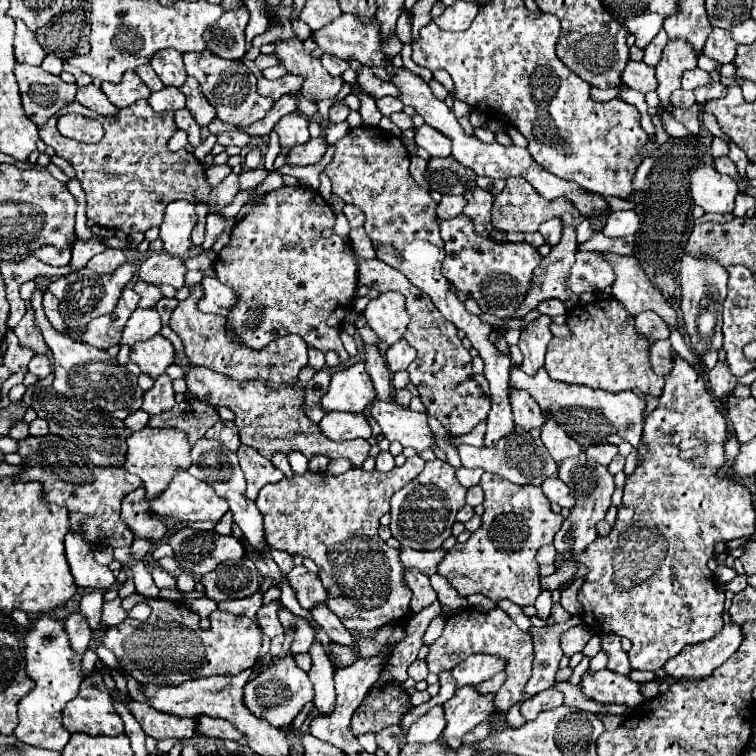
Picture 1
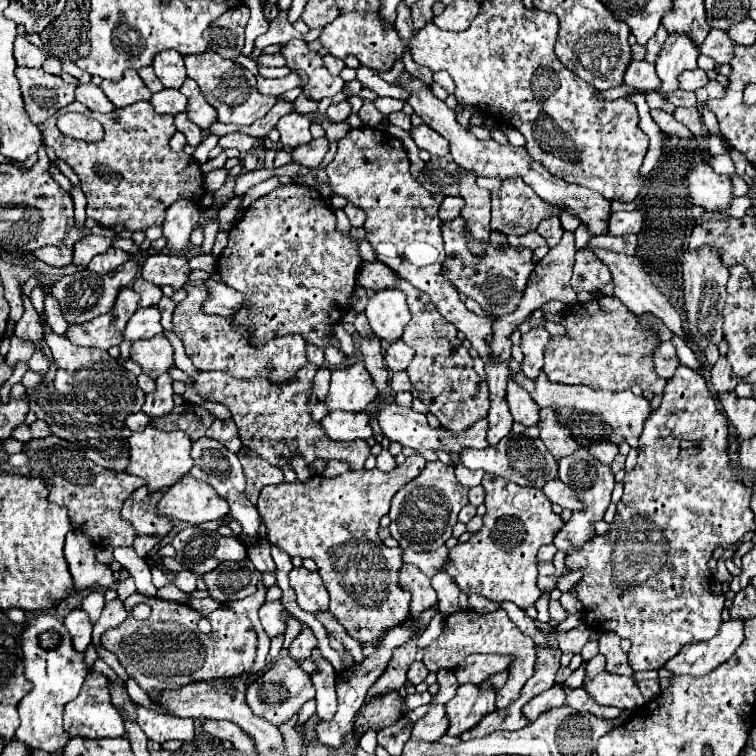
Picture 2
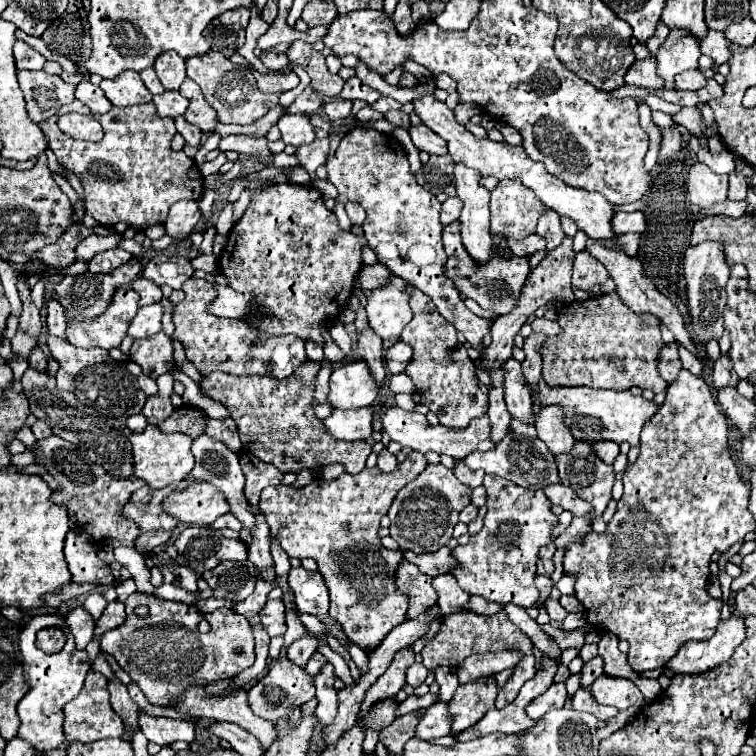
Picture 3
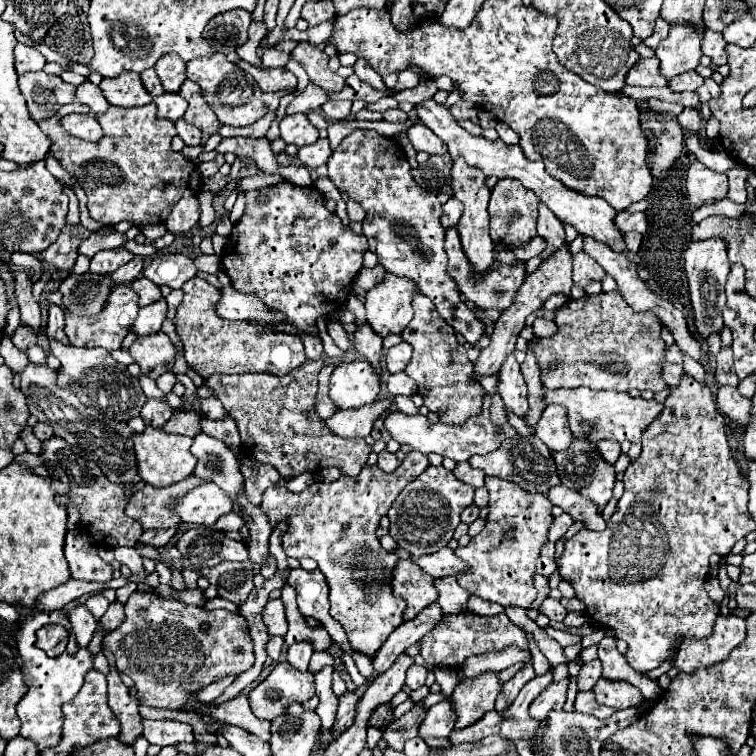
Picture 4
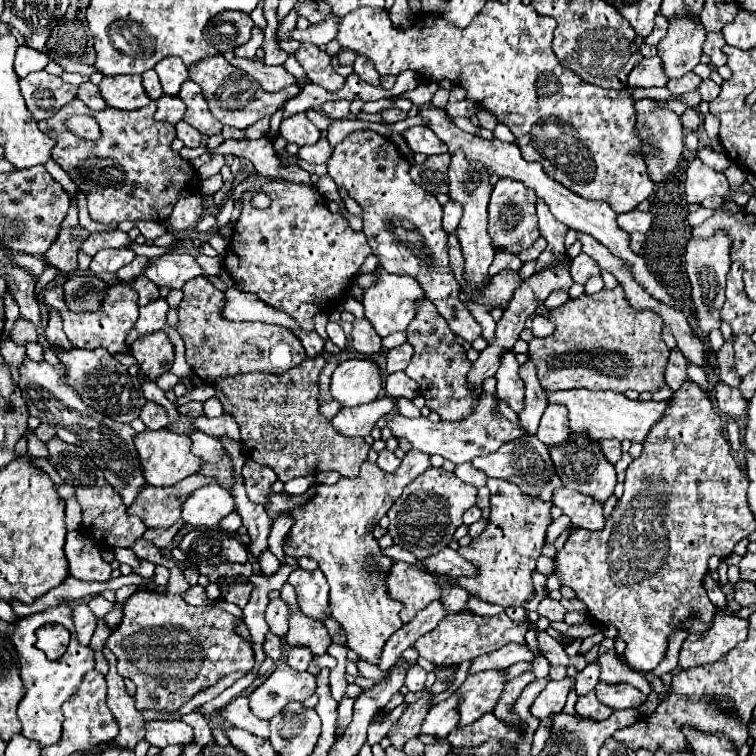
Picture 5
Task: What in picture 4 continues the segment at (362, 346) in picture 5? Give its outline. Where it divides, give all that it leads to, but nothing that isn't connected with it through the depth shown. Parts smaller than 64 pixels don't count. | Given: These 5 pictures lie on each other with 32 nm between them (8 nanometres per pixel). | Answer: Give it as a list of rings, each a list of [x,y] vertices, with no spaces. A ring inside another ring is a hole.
[[[366,324],[354,332],[354,346],[358,354],[370,362],[370,366],[376,370],[376,374],[382,378],[382,366],[380,366],[380,356],[382,356],[382,338],[372,332],[372,328]]]

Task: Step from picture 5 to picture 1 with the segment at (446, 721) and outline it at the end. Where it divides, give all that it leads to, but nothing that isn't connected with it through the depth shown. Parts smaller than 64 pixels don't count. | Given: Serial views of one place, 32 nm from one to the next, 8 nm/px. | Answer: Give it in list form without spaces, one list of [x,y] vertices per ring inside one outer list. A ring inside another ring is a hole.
[[[434,706],[410,726],[406,740],[410,744],[416,744],[416,742],[430,744],[430,742],[438,740],[442,730],[444,730],[444,712],[442,712],[442,706]]]

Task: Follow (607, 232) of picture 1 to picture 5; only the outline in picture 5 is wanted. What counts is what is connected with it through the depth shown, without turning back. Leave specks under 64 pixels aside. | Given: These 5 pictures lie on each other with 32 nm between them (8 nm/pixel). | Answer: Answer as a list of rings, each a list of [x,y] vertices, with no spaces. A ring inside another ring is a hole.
[[[626,212],[626,214],[618,214],[616,222],[620,224],[620,228],[624,232],[648,232],[650,230],[650,214],[648,212]]]

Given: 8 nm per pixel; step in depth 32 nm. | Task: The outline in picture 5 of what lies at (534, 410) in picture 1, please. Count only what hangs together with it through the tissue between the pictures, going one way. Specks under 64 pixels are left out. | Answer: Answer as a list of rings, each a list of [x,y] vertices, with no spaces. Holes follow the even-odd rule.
[[[506,352],[504,360],[496,372],[496,388],[498,388],[498,398],[504,400],[516,414],[524,410],[524,382],[518,376],[518,362],[514,352]]]

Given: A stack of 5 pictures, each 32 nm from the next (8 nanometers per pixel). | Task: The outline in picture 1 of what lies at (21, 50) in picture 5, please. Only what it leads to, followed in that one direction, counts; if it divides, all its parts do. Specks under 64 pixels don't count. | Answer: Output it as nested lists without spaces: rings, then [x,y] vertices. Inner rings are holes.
[[[16,20],[16,38],[14,38],[14,56],[18,62],[26,62],[32,66],[40,66],[46,52],[36,40],[36,32],[32,32],[22,20]]]

